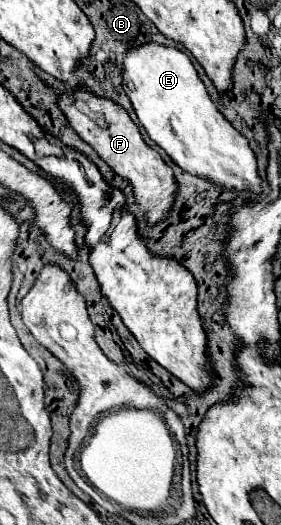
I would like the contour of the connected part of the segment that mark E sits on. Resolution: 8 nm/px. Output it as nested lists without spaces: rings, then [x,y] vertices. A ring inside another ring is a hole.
[[[158,43],[134,45],[124,53],[122,73],[122,89],[130,97],[146,133],[180,169],[214,179],[214,183],[230,189],[260,193],[260,177],[248,139],[216,109],[184,51],[168,49]]]

